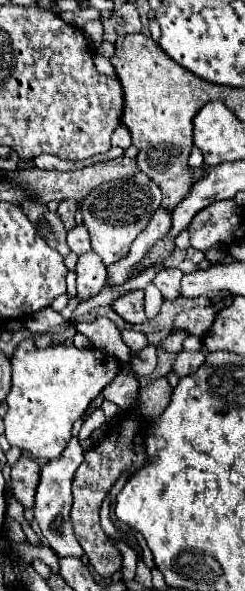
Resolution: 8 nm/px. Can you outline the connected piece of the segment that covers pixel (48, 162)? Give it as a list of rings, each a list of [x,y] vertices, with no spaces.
[[[42,154],[42,156],[36,156],[34,158],[34,166],[38,166],[38,168],[58,168],[58,166],[72,166],[72,168],[76,168],[78,166],[78,162],[68,162],[68,160],[62,160],[62,158],[56,158],[56,156],[50,156],[50,154]]]

